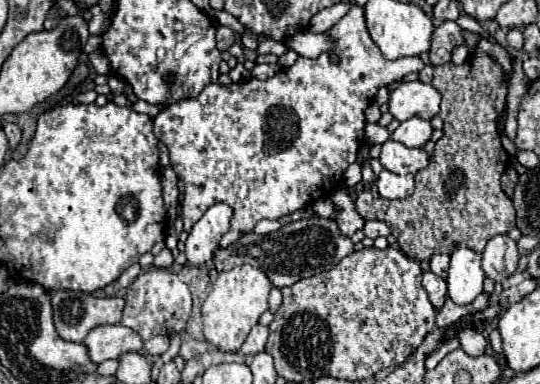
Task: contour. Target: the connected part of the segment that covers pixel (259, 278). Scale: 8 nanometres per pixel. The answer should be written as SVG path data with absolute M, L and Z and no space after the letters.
M237 265L231 271L219 273L217 281L213 283L211 293L207 295L201 307L205 339L217 345L221 351L239 351L251 327L257 325L259 317L267 311L267 297L269 297L271 287L273 285L267 279L267 275L249 265Z

